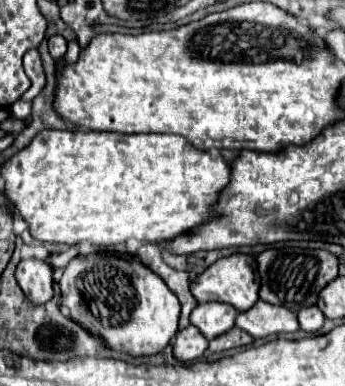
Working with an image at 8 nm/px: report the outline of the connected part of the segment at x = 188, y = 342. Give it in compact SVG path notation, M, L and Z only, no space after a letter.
M193 325L181 329L173 343L173 355L181 363L191 363L199 359L205 353L205 349L207 349L207 339Z

